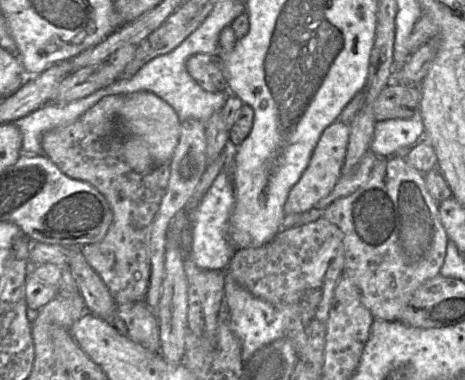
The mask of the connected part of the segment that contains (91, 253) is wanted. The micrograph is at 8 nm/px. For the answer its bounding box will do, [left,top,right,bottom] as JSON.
[41,95,170,305]

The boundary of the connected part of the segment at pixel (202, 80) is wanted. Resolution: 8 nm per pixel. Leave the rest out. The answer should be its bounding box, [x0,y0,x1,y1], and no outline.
[186,55,228,92]

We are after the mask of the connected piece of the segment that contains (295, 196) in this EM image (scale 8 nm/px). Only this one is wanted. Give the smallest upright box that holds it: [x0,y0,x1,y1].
[284,121,350,215]

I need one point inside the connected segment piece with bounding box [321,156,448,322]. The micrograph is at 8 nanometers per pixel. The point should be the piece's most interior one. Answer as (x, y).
(394, 241)

